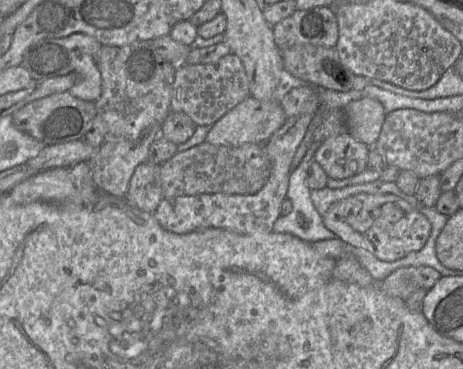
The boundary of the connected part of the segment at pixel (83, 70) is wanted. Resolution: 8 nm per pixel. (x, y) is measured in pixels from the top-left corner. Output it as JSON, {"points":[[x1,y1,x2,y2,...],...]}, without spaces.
{"points":[[83,55,74,72,79,76,79,80,68,92,82,100,96,102,102,92,101,73,96,57]]}

